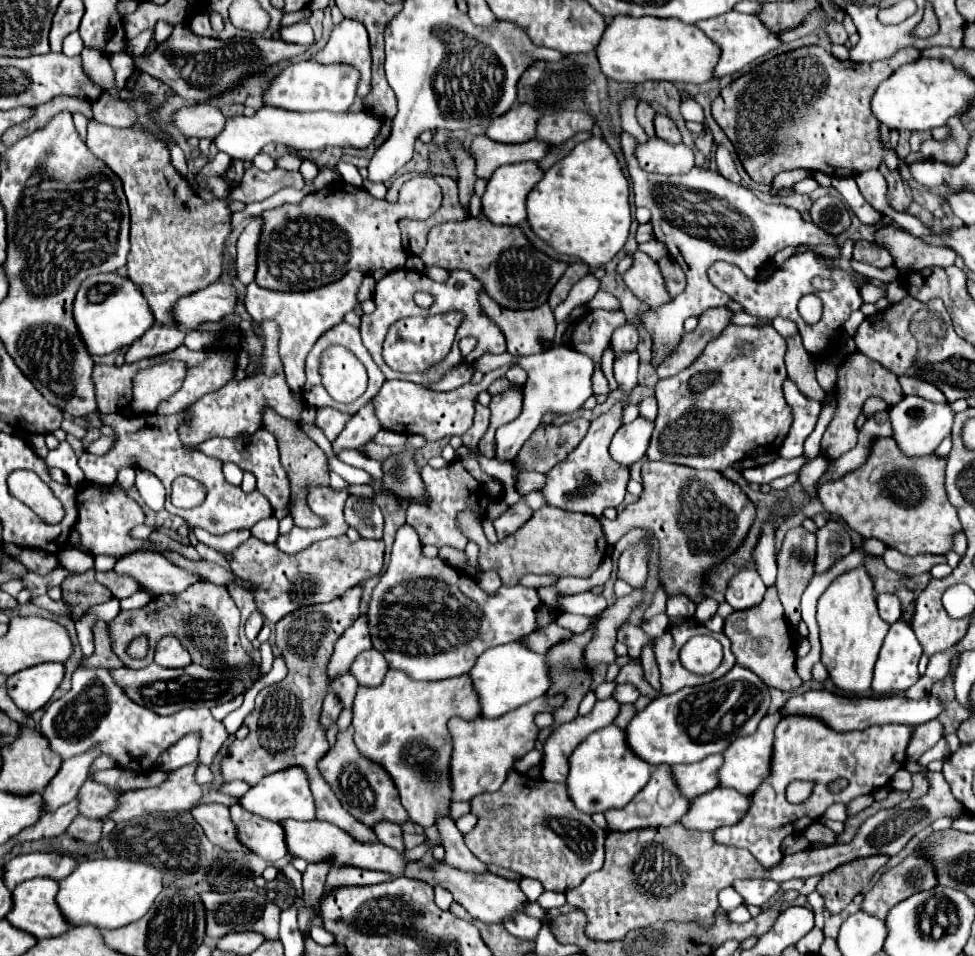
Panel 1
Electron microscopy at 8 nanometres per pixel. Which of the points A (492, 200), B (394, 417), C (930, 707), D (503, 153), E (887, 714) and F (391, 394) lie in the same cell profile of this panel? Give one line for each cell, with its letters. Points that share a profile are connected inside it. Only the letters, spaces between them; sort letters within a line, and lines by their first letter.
A
B F
C E
D

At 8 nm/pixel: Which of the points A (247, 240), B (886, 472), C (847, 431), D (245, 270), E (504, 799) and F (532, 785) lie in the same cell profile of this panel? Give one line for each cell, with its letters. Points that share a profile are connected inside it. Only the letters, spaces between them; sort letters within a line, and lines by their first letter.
A D
B
C
E F

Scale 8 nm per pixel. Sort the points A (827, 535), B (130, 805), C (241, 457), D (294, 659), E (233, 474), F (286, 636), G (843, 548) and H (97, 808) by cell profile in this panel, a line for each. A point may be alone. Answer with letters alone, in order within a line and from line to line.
A G
B
C
D F
E
H

